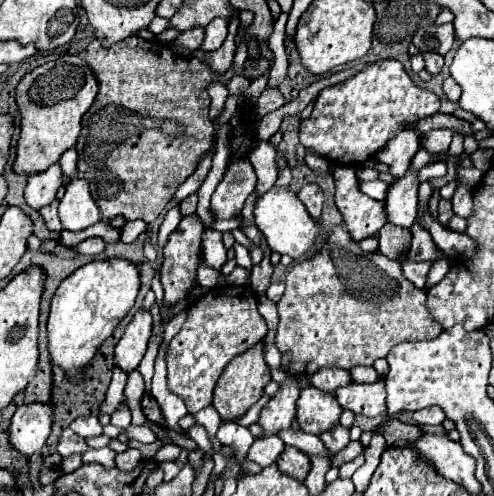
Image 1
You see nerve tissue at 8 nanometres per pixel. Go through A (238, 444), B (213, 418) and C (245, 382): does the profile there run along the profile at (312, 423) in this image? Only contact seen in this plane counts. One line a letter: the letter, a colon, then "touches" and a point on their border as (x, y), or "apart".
A: apart
B: apart
C: apart

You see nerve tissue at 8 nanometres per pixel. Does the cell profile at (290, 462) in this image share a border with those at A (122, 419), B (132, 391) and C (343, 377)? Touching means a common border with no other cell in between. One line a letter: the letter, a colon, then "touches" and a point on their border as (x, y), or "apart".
A: apart
B: apart
C: apart

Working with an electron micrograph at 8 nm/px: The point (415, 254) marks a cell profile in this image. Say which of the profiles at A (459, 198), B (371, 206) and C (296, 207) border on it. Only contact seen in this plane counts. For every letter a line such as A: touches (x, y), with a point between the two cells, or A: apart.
A: apart
B: apart
C: apart

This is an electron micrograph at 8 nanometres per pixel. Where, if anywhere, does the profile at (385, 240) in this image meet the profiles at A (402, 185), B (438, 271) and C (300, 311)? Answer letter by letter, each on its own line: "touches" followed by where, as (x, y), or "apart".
A: touches (398, 225)
B: apart
C: touches (388, 257)

